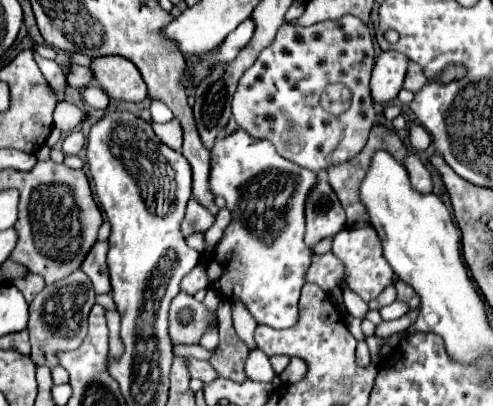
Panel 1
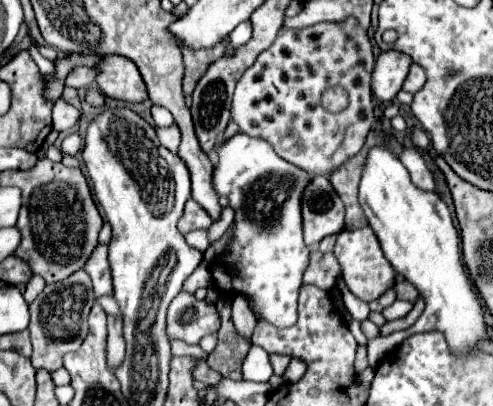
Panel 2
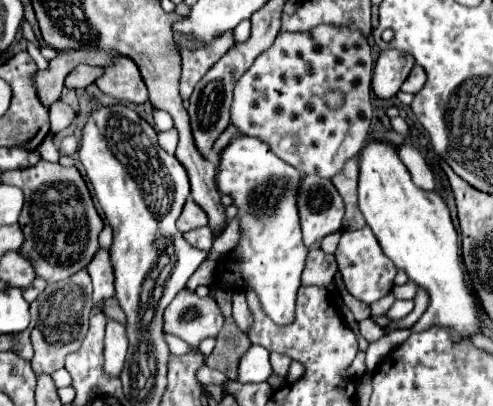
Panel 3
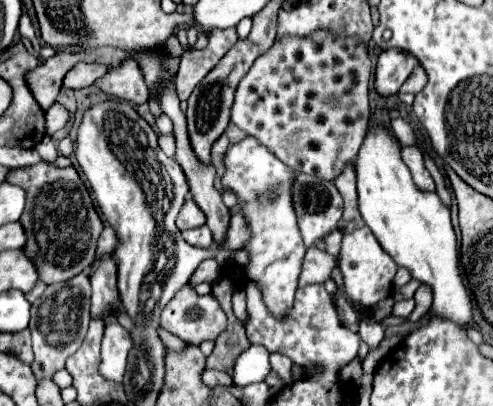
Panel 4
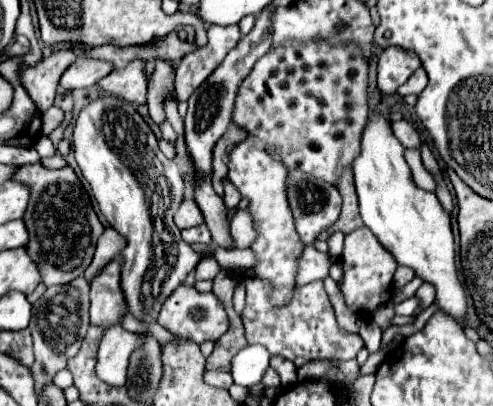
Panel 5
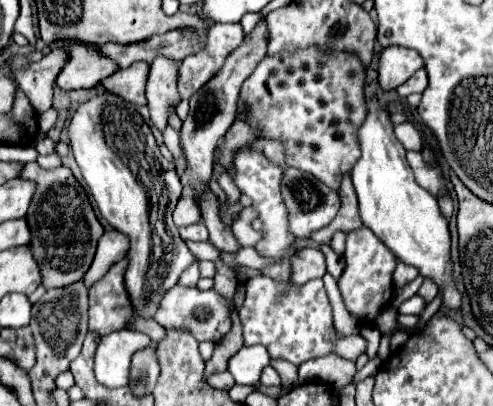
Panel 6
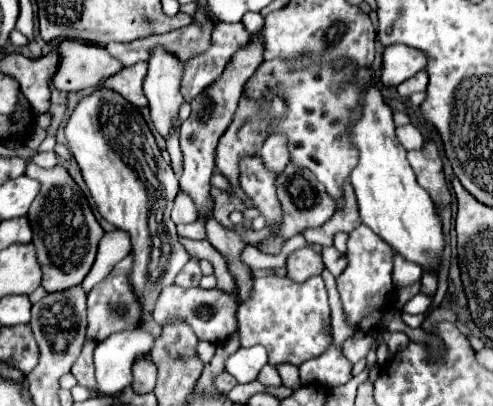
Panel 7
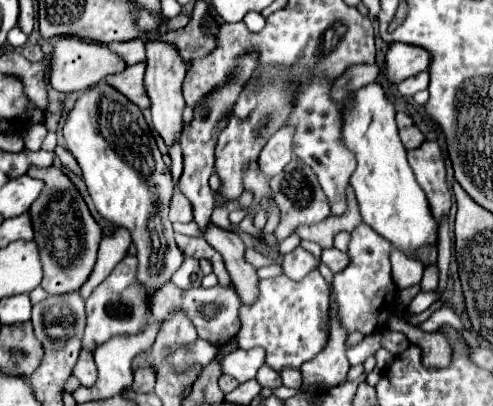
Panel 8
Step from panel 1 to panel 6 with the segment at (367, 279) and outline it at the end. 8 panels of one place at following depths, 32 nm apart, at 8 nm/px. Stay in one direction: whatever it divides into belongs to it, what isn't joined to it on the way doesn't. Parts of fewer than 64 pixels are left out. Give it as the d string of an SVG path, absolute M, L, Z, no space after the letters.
M362 226L348 234L344 260L346 260L346 268L338 280L344 306L360 324L374 324L380 310L386 308L388 302L392 300L392 292L394 292L392 272L396 266L396 258L370 228Z

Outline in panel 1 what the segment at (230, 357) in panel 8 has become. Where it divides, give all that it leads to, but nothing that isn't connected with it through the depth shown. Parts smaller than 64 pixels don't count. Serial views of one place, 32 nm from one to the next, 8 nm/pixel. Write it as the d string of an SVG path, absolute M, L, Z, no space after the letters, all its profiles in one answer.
M252 348L244 366L244 372L248 376L248 380L256 380L256 382L270 382L276 374L270 366L270 360L264 352L260 352L258 348Z

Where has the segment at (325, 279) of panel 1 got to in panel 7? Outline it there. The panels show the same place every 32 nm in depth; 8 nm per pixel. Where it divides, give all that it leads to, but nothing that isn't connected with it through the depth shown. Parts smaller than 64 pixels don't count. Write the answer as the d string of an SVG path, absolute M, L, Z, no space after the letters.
M300 248L286 258L286 276L294 282L304 282L308 276L320 274L322 268L322 256L310 248Z

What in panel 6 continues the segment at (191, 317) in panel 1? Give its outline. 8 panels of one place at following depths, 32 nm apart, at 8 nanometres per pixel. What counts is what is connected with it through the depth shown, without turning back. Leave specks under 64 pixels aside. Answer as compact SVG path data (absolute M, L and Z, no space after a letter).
M174 286L164 292L154 320L164 328L188 328L198 342L220 342L232 330L232 300L226 300L216 290L198 290L198 288L184 288Z

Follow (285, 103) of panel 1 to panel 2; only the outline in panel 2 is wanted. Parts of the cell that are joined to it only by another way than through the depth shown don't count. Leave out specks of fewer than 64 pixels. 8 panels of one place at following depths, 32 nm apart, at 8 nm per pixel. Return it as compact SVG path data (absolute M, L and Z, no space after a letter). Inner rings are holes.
M352 20L344 22L346 24L324 22L298 32L288 32L286 28L282 28L274 44L268 50L264 50L256 58L256 62L242 74L234 90L232 120L238 124L240 132L270 142L280 158L308 174L314 172L320 176L330 176L346 160L356 156L366 142L366 136L374 120L370 92L370 76L374 68L372 44L368 34L362 28L356 28ZM328 86L342 86L348 92L348 106L340 114L324 112L324 106L320 104L320 96Z

